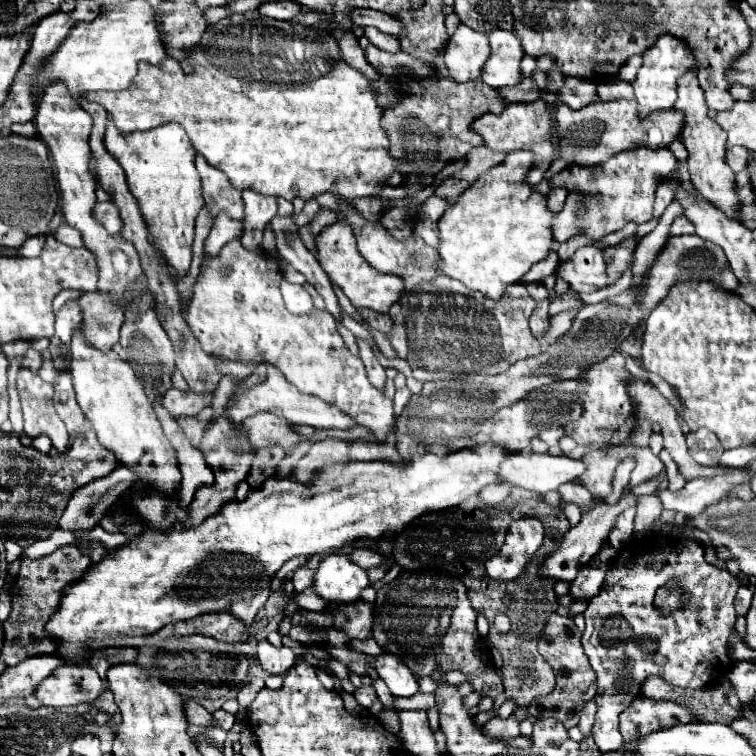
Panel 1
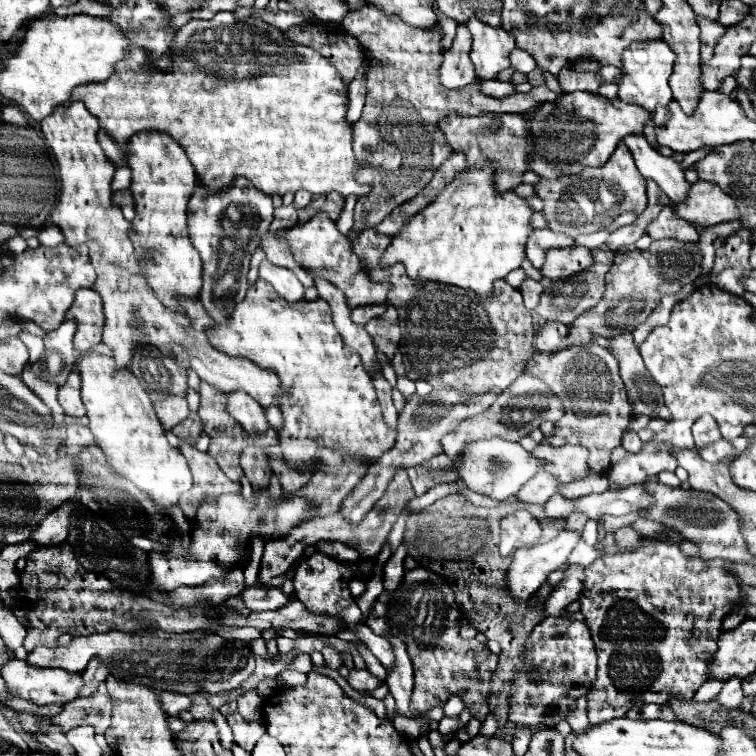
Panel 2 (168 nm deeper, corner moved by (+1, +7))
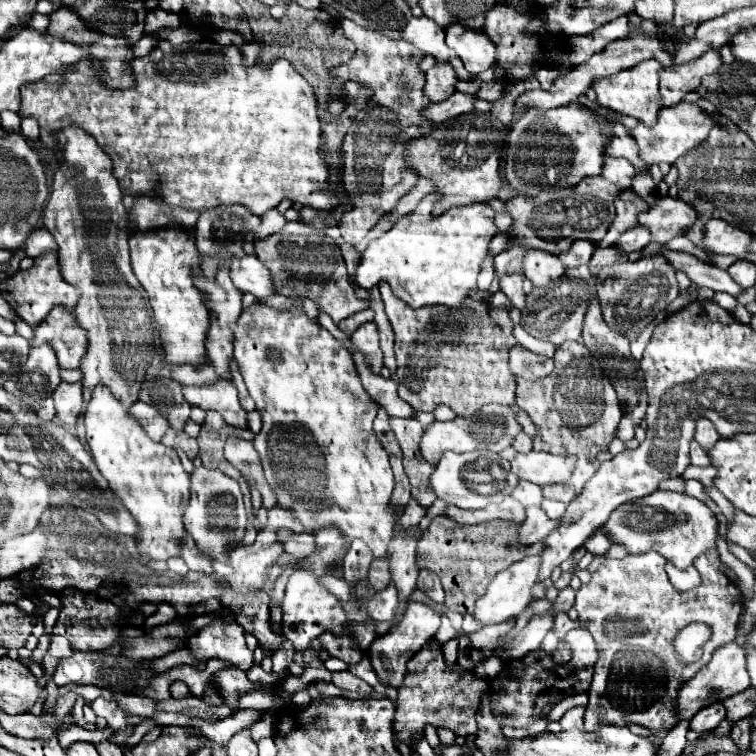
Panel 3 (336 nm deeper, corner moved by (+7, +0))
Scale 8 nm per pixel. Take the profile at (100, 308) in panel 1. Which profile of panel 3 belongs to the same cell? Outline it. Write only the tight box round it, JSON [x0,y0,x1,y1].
[31,307,87,369]

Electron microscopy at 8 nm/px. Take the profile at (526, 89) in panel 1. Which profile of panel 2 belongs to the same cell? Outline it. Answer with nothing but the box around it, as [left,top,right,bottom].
[481,78,515,98]

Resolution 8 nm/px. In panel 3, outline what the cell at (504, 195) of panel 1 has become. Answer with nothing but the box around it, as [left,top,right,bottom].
[353,205,497,309]

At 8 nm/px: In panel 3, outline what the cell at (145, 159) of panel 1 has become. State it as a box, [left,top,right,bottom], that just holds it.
[129,227,209,365]

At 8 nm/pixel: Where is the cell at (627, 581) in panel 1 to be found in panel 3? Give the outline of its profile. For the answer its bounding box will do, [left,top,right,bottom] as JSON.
[575,551,743,731]

